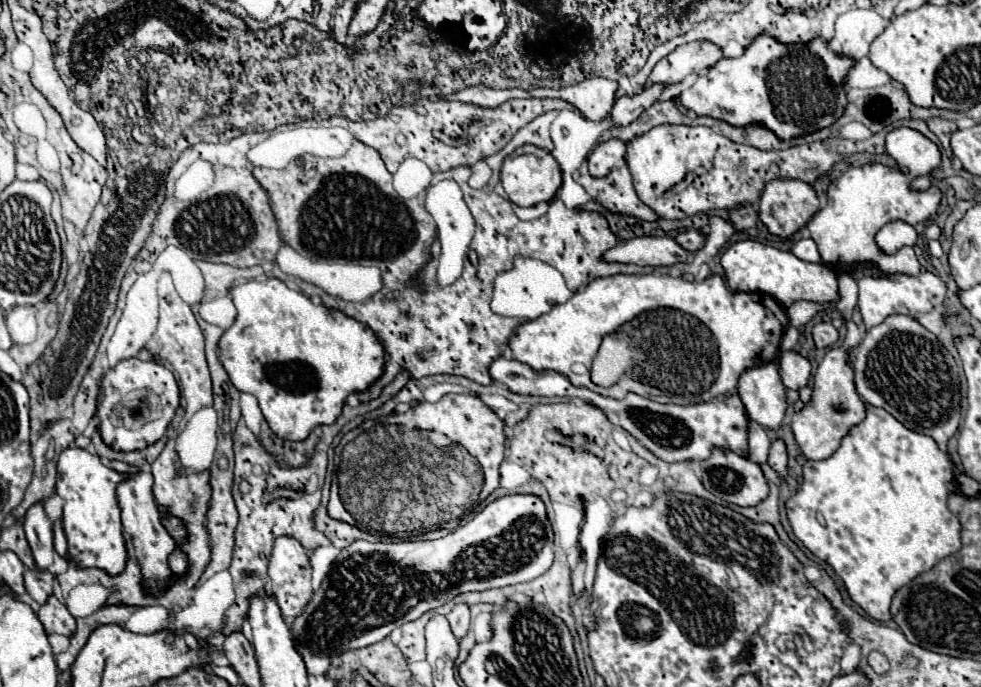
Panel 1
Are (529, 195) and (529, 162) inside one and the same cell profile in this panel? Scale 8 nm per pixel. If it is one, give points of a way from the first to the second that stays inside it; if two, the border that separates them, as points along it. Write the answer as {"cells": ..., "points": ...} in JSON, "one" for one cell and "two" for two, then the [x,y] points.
{"cells":"one","points":[[525,178]]}

